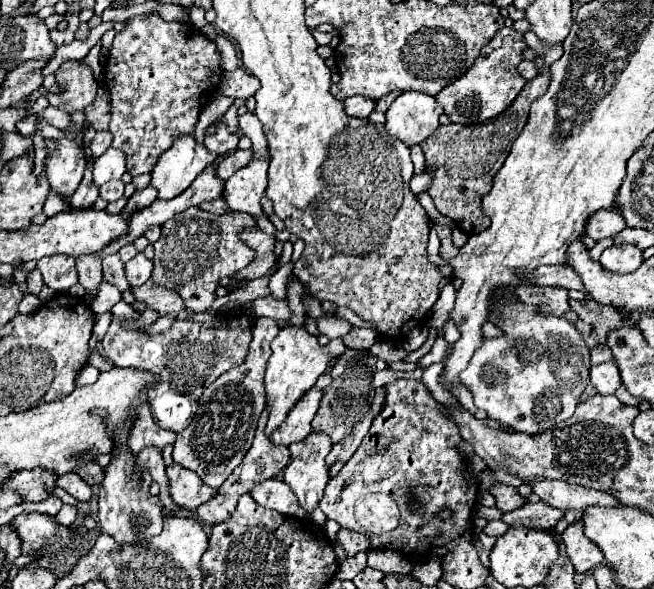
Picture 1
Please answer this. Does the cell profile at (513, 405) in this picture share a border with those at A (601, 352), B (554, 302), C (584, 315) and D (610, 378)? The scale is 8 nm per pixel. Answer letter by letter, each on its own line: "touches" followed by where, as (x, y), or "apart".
A: touches (590, 357)
B: touches (544, 312)
C: touches (581, 336)
D: touches (588, 373)

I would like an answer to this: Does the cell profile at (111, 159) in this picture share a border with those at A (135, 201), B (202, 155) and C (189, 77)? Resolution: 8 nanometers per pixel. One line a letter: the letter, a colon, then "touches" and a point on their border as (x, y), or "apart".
A: apart
B: apart
C: touches (125, 155)

